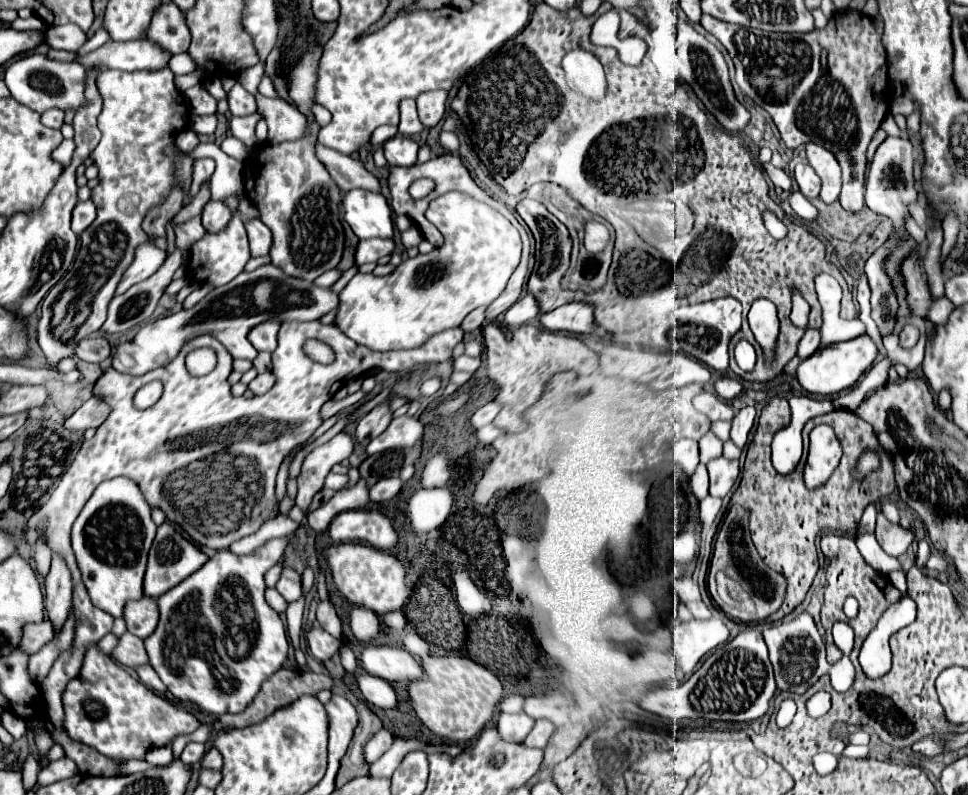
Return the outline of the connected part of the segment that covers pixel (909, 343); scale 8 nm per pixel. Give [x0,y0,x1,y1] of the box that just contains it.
[898,324,920,348]

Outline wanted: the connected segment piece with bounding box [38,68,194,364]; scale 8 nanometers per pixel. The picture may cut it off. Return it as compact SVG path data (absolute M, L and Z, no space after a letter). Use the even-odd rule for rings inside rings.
M164 68L164 70L156 70L156 72L116 72L116 70L104 70L100 76L98 76L98 80L96 80L96 84L98 84L98 90L100 90L100 96L104 98L104 108L102 108L102 112L100 112L100 116L98 116L98 128L100 128L100 132L102 132L102 140L100 140L100 144L92 150L92 160L94 160L94 164L98 166L98 170L100 170L100 174L98 174L98 178L100 178L100 184L92 190L92 200L94 200L94 204L96 204L96 208L98 208L98 216L96 216L96 220L94 220L94 224L90 224L90 228L86 228L84 232L82 232L82 236L80 236L80 250L78 250L78 254L76 254L76 260L74 260L74 264L72 264L72 268L68 270L68 274L46 294L46 298L42 300L42 316L40 316L40 322L38 322L38 342L40 342L40 348L44 350L44 354L46 354L46 358L48 358L48 362L50 364L58 364L62 358L66 358L66 356L74 356L74 350L76 350L76 346L78 346L78 342L86 336L86 334L92 334L92 332L96 332L98 328L100 328L100 324L104 322L104 314L100 314L104 308L108 308L108 300L112 300L114 298L114 292L116 292L116 286L118 286L118 282L120 282L120 278L122 278L122 274L124 274L124 270L130 266L130 262L132 262L132 258L134 258L134 250L136 250L136 246L138 244L142 244L142 242L146 242L146 234L142 232L142 228L140 228L140 224L142 224L142 220L144 220L144 216L146 216L146 212L150 210L150 206L154 206L154 204L160 204L162 200L164 200L164 196L166 196L166 192L170 192L170 186L174 186L176 182L180 182L180 186L186 190L186 200L184 200L184 204L188 204L190 202L190 198L188 198L188 190L190 190L190 180L192 180L192 164L194 164L194 160L192 158L188 158L188 156L178 156L178 158L168 158L168 156L164 156L162 154L162 148L164 146L168 146L168 144L174 144L174 138L176 138L176 134L186 126L186 120L184 120L184 116L188 116L188 108L186 108L186 102L182 100L182 96L180 96L180 92L176 90L176 86L174 86L174 74L172 74L172 70L170 68ZM80 308L88 308L88 316L86 316L86 320L80 320L80 324L78 324L78 316L80 316ZM70 328L76 328L76 332L74 332L74 336L70 336Z

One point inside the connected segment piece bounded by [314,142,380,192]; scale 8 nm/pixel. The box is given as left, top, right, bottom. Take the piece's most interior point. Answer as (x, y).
(347, 173)

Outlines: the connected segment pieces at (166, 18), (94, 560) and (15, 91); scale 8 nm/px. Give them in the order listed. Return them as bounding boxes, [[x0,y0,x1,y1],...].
[[146,6,190,54],[70,478,156,618],[4,54,86,112]]

